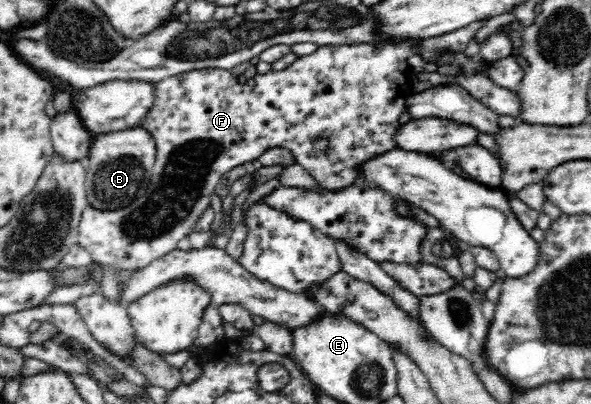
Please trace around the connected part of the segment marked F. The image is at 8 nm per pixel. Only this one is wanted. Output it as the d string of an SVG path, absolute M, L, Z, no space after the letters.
M406 41L405 43L354 43L354 45L319 46L312 54L297 57L286 69L280 71L272 69L264 74L257 73L254 77L246 80L235 78L230 70L208 68L193 69L178 75L171 75L162 81L157 81L154 86L154 103L151 105L146 117L140 121L140 126L148 130L152 137L154 137L154 140L156 140L157 157L150 181L146 187L142 188L141 194L124 209L106 211L96 209L88 204L82 212L81 220L79 221L78 243L88 251L93 261L101 264L102 267L125 269L126 271L142 269L150 265L151 261L165 256L173 249L176 249L178 241L189 235L194 223L200 219L204 209L209 207L210 196L215 193L216 184L224 173L234 169L234 167L258 160L263 153L266 153L266 149L272 149L272 147L288 149L290 153L294 154L297 164L307 169L317 183L328 190L334 190L335 192L352 185L360 177L360 167L366 164L366 161L369 161L370 158L382 156L383 153L396 148L394 133L396 133L396 129L399 127L398 120L405 109L405 99L408 95L412 95L407 81L408 73L412 72L408 66L408 58L414 55L411 43L412 41Z

